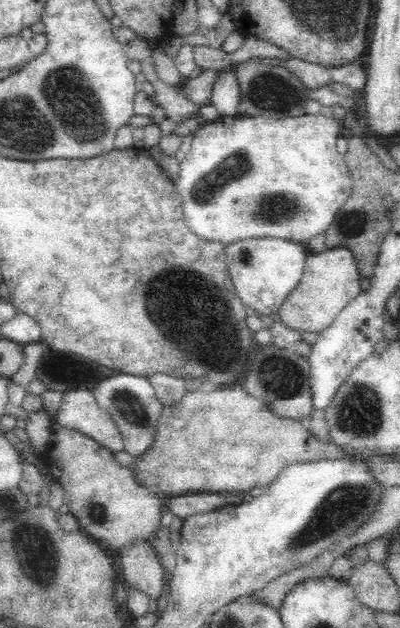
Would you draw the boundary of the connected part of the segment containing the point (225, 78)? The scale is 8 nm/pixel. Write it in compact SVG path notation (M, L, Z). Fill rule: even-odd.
M233 68L219 69L212 81L210 104L221 116L235 115L238 85Z

